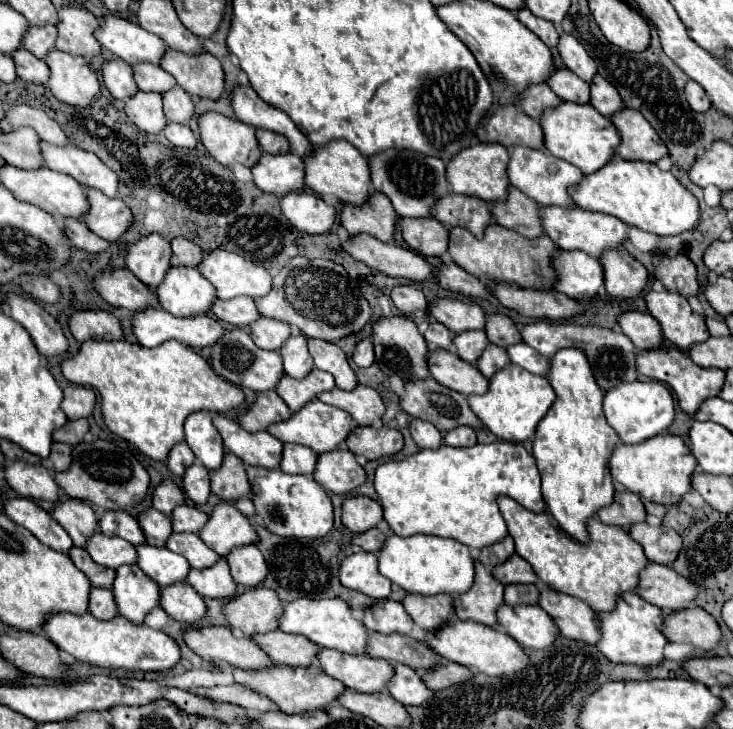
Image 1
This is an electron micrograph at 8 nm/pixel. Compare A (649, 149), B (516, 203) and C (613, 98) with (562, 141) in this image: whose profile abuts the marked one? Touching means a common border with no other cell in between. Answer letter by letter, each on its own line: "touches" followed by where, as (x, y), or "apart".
A: touches (617, 132)
B: apart
C: touches (598, 111)

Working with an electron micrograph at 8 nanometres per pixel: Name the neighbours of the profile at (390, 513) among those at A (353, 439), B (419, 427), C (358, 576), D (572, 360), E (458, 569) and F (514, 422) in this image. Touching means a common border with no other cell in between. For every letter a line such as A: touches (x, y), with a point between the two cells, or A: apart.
A: touches (389, 457)
B: touches (431, 448)
C: apart
D: touches (540, 479)
E: touches (435, 536)
F: touches (509, 441)

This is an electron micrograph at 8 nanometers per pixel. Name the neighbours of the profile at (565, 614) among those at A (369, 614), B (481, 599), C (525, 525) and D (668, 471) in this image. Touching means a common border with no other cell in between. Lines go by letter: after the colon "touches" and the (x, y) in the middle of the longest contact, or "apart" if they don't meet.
A: apart
B: apart
C: touches (569, 594)
D: apart

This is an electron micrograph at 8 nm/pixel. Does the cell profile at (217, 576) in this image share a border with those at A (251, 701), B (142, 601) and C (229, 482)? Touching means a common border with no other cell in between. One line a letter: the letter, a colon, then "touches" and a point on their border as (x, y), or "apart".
A: apart
B: apart
C: apart

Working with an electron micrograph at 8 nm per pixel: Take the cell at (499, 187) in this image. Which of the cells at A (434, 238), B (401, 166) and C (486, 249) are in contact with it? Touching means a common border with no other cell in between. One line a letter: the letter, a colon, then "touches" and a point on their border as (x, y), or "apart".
A: apart
B: touches (446, 178)
C: apart

